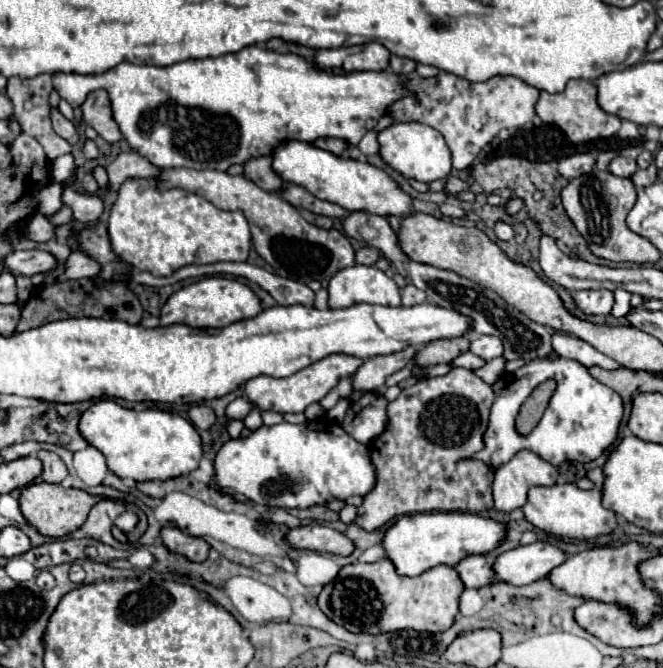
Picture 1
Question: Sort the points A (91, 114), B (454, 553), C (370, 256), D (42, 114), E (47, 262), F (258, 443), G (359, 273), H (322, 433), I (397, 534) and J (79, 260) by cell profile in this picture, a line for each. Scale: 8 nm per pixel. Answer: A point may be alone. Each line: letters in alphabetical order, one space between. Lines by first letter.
A
B I
C
D
E
F H
G
J

